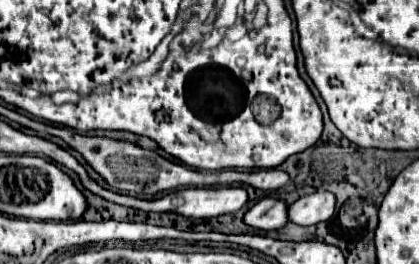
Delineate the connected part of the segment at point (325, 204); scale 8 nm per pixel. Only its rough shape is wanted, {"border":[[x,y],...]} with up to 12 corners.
{"border":[[317,190],[289,206],[299,226],[319,224],[335,212],[335,194]]}

